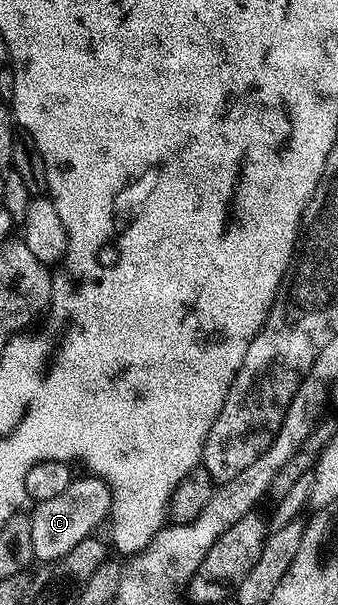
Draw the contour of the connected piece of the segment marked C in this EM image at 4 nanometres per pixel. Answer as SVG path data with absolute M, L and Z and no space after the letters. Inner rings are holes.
M77 476L62 491L62 495L54 495L54 499L46 499L35 506L32 522L26 526L26 532L32 544L31 556L40 561L60 561L67 558L87 537L97 532L96 528L114 509L112 490L103 481L91 476Z

